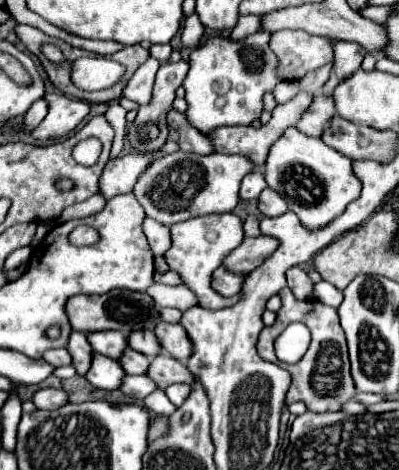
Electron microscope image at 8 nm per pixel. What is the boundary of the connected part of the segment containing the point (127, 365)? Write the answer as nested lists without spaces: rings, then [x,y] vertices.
[[[128,350],[124,356],[122,356],[122,360],[120,360],[120,364],[122,364],[122,368],[128,372],[128,374],[136,374],[136,376],[140,376],[140,374],[146,374],[146,370],[148,370],[148,364],[150,360],[144,356],[144,354],[140,354],[140,352],[136,352],[136,350]]]

